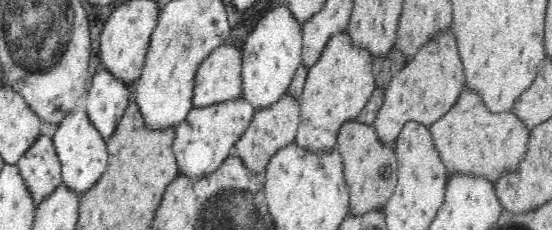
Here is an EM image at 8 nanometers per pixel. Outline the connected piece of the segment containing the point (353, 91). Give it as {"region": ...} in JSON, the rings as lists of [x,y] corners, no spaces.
{"region":[[[348,30],[331,35],[317,63],[308,69],[303,91],[300,95],[300,122],[296,133],[296,143],[307,151],[331,151],[336,147],[340,127],[347,121],[358,119],[363,107],[376,89],[376,81],[372,70],[373,57],[370,51],[357,47],[351,40]]]}

